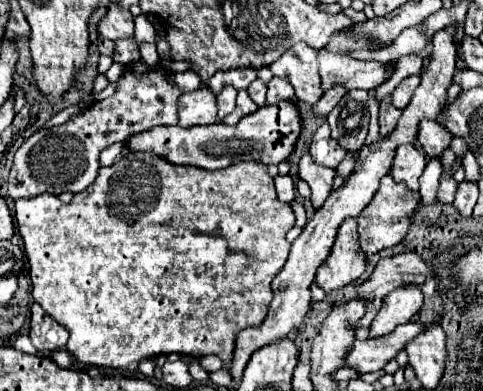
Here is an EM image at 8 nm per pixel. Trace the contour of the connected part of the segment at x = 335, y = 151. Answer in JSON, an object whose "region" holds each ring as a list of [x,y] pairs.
{"region":[[[323,122],[317,128],[309,152],[317,164],[329,166],[329,168],[337,168],[339,162],[347,156],[347,150],[337,142],[337,138],[331,138],[331,130],[327,122]]]}

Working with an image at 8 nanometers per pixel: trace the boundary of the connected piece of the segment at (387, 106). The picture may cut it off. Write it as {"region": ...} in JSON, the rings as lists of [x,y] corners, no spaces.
{"region":[[[391,94],[385,96],[379,104],[379,126],[380,136],[386,137],[395,128],[397,120],[401,116],[401,110],[397,110],[393,104],[391,104]]]}

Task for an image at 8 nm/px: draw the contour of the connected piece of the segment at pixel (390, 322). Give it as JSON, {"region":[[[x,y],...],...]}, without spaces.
{"region":[[[417,284],[399,286],[397,290],[389,292],[383,298],[383,306],[371,324],[369,336],[377,338],[389,334],[393,328],[409,322],[421,310],[421,306],[423,306],[421,286]]]}

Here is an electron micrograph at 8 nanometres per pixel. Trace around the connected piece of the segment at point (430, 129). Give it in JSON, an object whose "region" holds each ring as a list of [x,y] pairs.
{"region":[[[425,120],[419,126],[417,132],[417,144],[423,146],[429,158],[441,156],[441,150],[451,144],[451,134],[443,126],[439,126],[435,120]]]}

